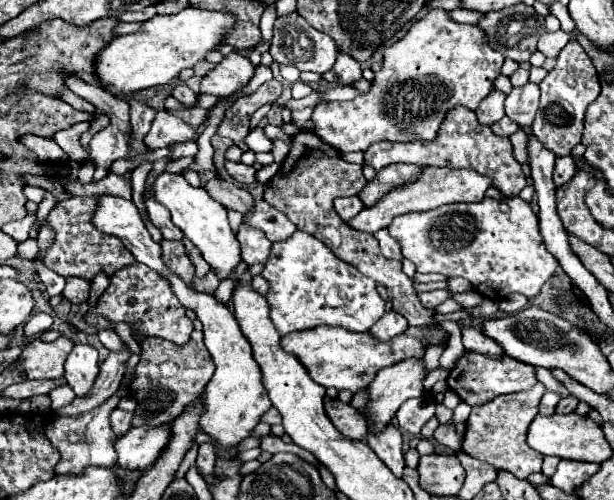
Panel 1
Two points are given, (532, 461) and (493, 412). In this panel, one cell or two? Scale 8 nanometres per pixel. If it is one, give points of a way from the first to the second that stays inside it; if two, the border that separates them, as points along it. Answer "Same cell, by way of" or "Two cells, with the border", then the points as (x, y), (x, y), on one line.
Same cell, by way of (508, 441)

